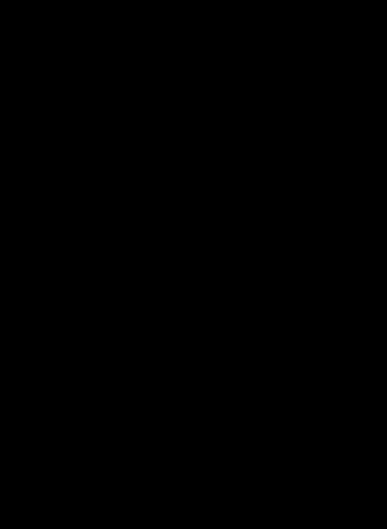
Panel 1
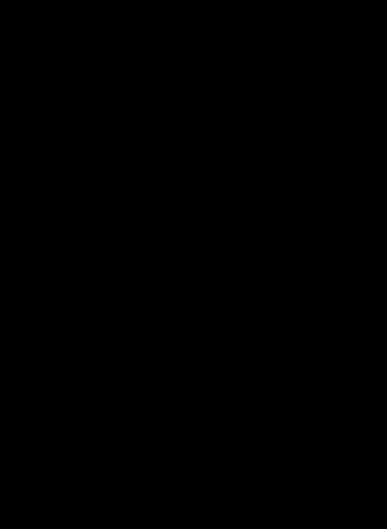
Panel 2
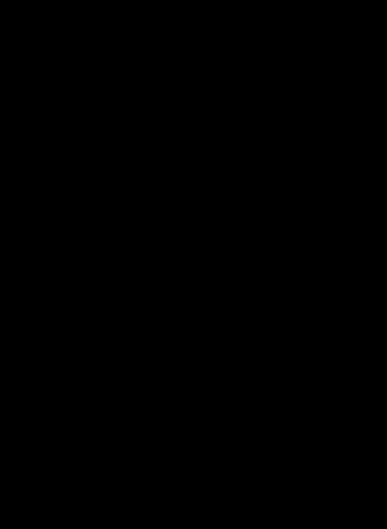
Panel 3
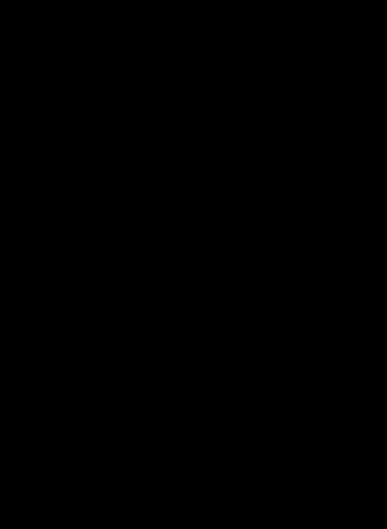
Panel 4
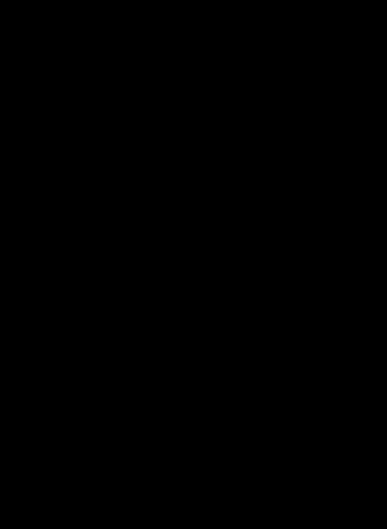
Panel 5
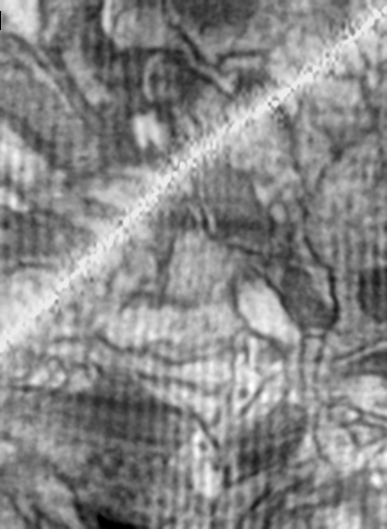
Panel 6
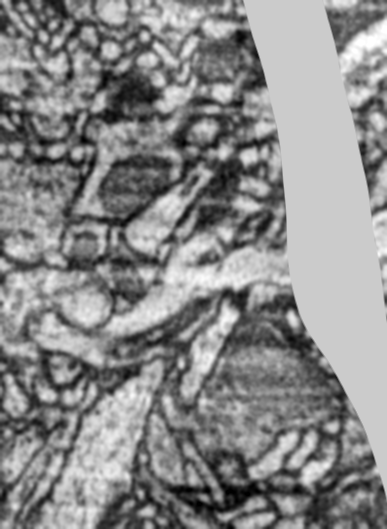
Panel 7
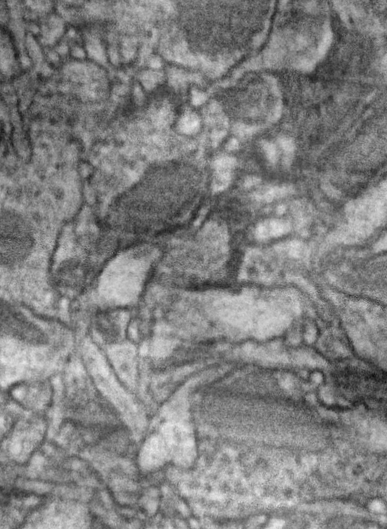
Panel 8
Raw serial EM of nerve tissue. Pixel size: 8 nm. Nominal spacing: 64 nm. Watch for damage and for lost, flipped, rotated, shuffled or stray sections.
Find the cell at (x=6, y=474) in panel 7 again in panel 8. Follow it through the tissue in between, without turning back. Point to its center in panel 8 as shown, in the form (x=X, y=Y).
(x=27, y=437)

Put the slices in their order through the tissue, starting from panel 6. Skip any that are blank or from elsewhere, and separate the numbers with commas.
6, 8, 7

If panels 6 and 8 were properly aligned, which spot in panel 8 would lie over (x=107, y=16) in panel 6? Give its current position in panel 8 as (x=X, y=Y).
(x=325, y=37)

